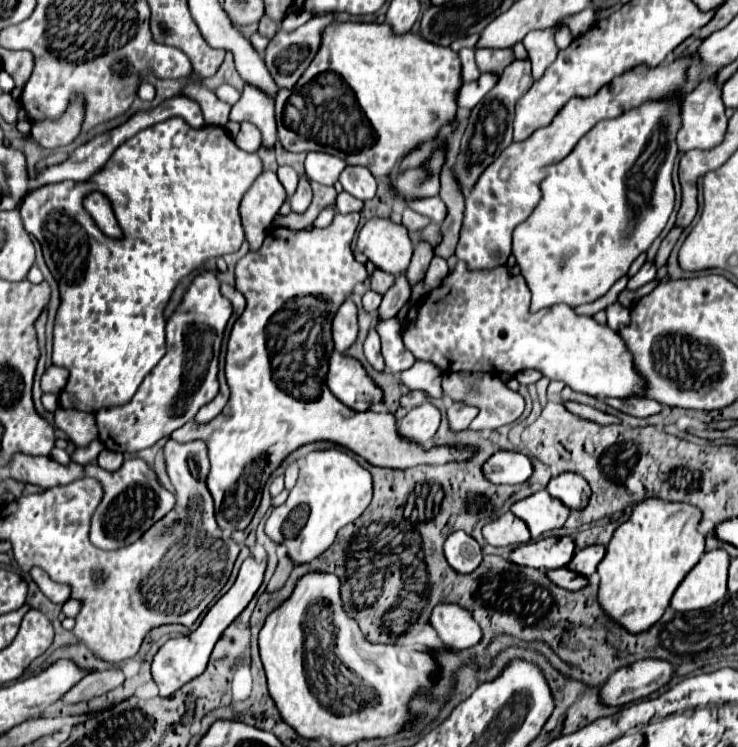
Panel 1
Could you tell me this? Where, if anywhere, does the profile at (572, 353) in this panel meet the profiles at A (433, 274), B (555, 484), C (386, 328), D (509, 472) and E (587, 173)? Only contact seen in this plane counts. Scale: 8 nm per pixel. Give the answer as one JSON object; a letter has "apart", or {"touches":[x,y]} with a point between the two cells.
{"A":{"touches":[439,284]},"B":"apart","C":{"touches":[405,344]},"D":"apart","E":{"touches":[543,308]}}

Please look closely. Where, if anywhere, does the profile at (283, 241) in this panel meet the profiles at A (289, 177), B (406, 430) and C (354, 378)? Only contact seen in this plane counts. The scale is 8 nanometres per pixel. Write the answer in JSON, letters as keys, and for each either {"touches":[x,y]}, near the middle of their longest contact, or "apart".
{"A":"apart","B":{"touches":[406,437]},"C":{"touches":[337,397]}}

